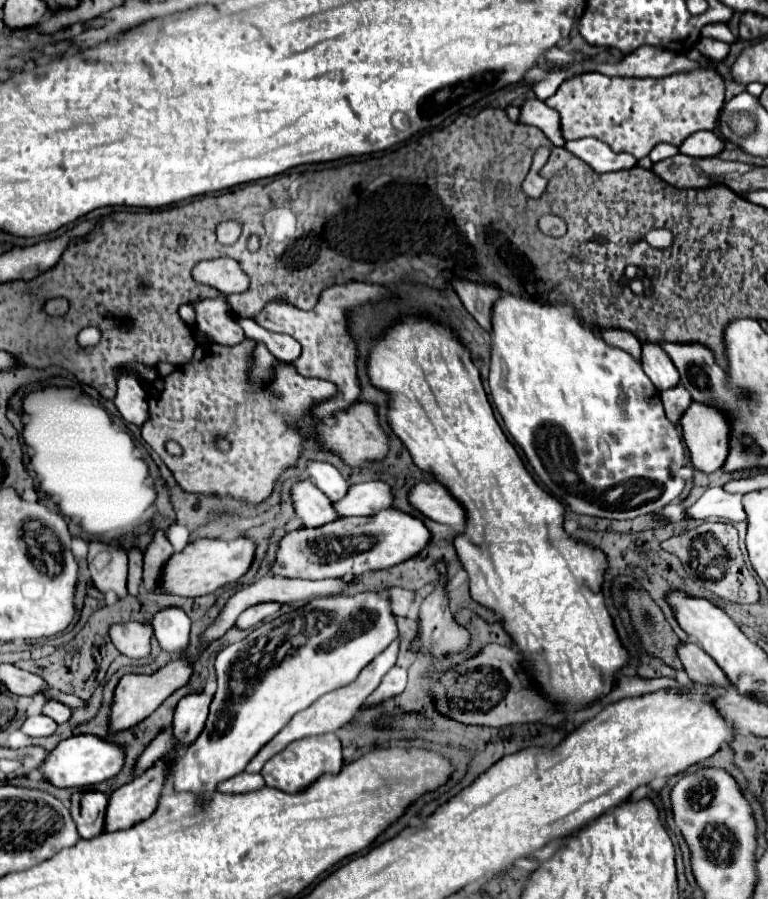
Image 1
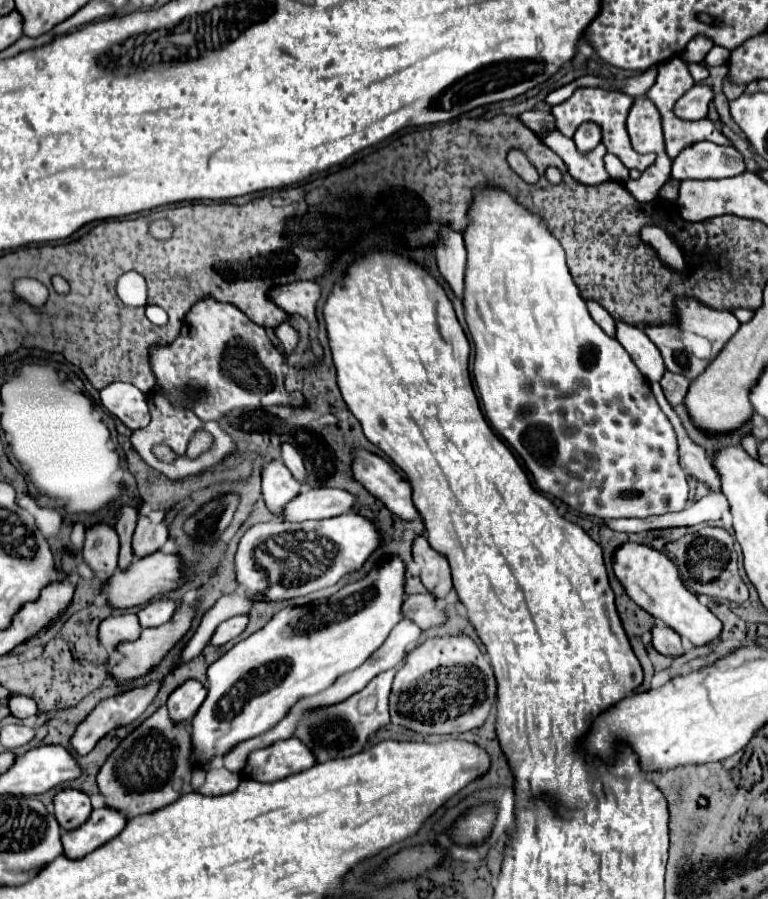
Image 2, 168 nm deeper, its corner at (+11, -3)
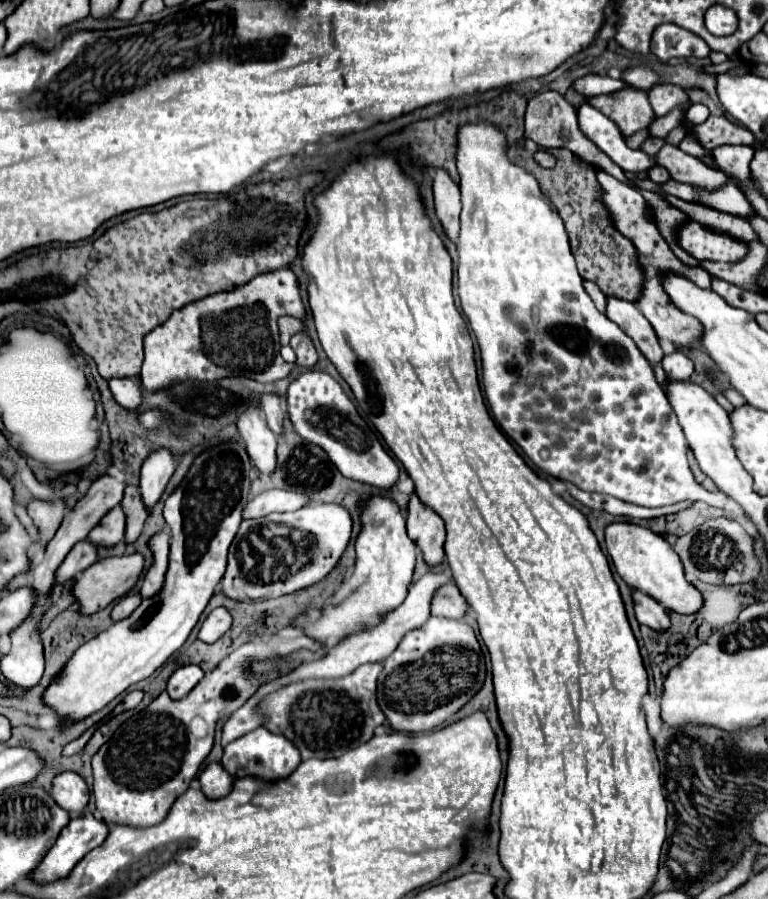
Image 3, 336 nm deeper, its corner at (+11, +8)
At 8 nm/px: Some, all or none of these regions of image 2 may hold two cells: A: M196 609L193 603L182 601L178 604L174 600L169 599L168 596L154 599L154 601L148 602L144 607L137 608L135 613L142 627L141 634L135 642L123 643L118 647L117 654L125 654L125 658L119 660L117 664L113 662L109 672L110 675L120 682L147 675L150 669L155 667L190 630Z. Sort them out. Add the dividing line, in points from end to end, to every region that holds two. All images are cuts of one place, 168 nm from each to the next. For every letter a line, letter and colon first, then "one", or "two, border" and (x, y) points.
A: two, border (177, 603), (175, 613), (169, 621), (158, 626), (142, 629)

